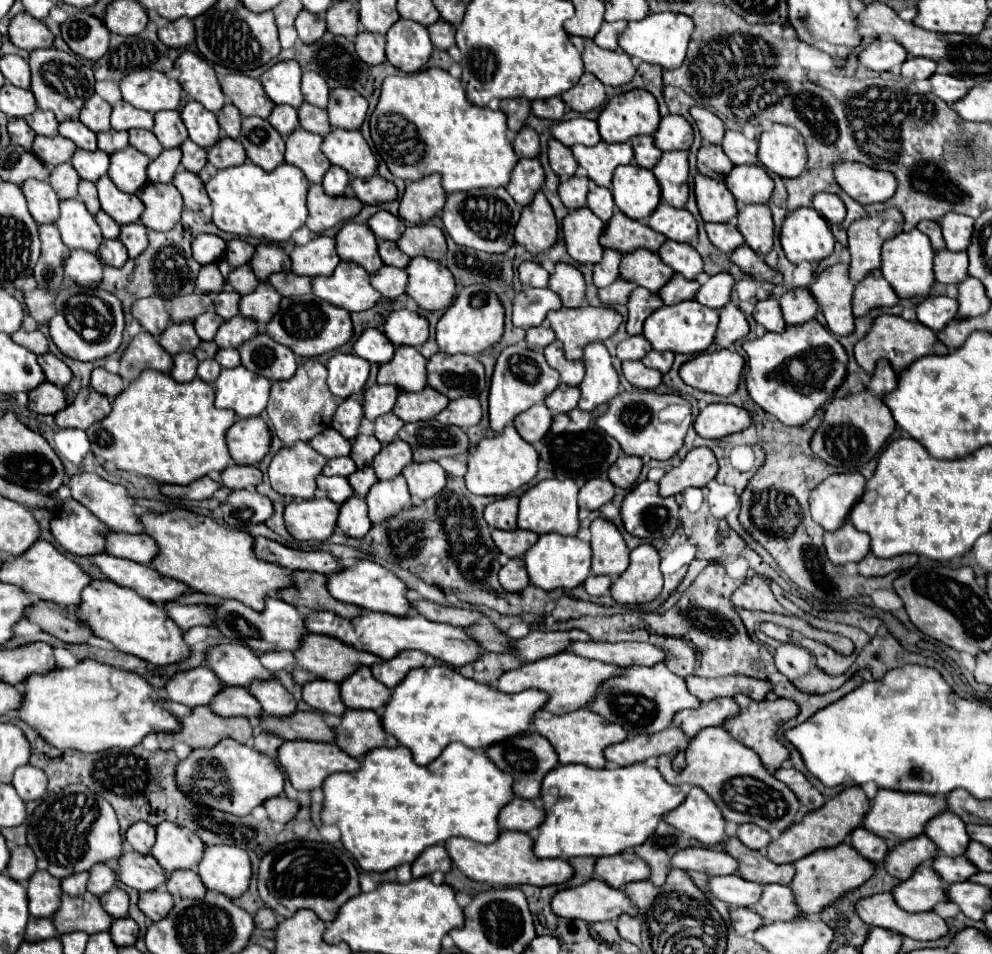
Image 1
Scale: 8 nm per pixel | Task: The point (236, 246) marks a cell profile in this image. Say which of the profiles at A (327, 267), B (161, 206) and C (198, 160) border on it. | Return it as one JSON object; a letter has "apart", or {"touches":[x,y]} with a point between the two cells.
{"A":"apart","B":"apart","C":"apart"}

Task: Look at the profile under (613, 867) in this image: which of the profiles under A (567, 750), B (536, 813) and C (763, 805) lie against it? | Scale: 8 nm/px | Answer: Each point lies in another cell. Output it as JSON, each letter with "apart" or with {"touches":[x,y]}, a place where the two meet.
{"A":"apart","B":"apart","C":"apart"}

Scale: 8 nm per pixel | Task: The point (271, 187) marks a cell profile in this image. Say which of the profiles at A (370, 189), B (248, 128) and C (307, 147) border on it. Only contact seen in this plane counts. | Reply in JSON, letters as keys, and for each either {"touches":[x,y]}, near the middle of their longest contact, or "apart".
{"A":"apart","B":{"touches":[262,167]},"C":{"touches":[300,170]}}

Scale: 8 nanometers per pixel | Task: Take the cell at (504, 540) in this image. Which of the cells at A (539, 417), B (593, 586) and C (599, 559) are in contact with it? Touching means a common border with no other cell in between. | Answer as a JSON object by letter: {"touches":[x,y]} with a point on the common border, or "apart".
{"A":"apart","B":"apart","C":"apart"}

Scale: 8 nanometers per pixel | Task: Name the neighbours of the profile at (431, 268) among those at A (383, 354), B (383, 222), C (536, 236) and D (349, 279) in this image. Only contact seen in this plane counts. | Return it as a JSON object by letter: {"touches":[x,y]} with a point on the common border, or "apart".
{"A":"apart","B":"apart","C":"apart","D":"apart"}

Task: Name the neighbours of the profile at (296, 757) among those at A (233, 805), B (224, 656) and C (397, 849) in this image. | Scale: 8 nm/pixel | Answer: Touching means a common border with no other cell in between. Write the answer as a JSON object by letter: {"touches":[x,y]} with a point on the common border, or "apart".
{"A":{"touches":[281,768]},"B":"apart","C":{"touches":[342,771]}}

